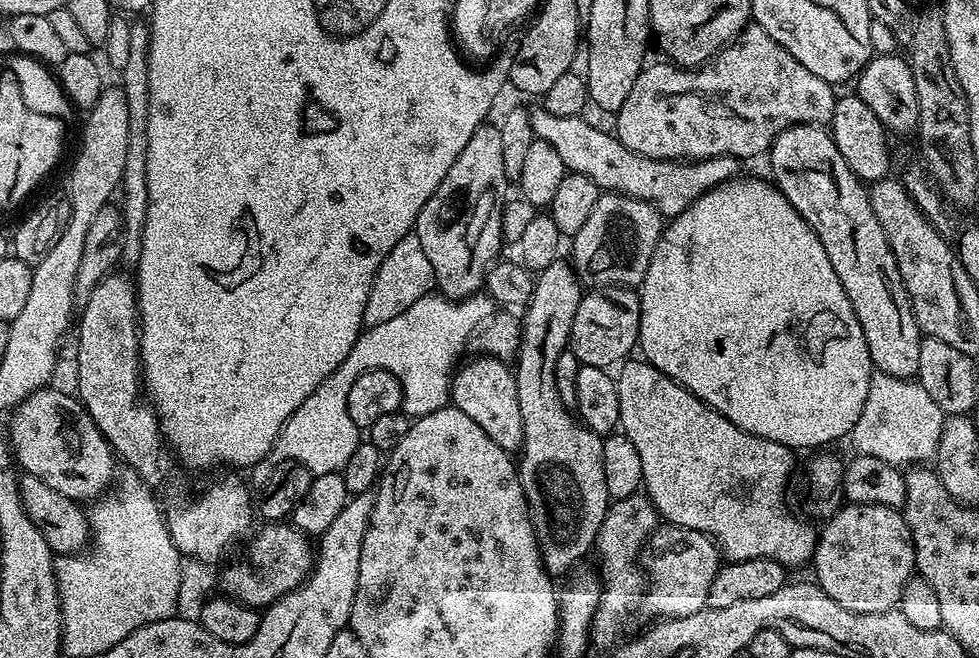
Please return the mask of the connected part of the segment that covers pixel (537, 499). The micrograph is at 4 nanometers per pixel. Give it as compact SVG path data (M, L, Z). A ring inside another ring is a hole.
M560 267L547 268L545 272L535 277L532 299L528 301L522 312L522 324L526 329L526 335L522 340L522 355L514 368L518 402L522 406L524 423L524 446L519 457L521 460L518 460L520 485L524 488L524 497L528 500L528 513L531 514L532 525L536 528L536 540L540 543L540 558L545 568L552 574L566 571L582 552L590 546L593 547L610 503L602 462L604 445L601 437L594 435L589 428L578 423L577 417L561 402L555 386L555 360L560 352L569 347L574 314L578 314L582 295L582 281L575 267Z

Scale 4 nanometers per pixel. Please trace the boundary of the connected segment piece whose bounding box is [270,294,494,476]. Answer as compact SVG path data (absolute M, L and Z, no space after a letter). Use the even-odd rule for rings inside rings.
M429 294L398 314L398 318L361 331L342 366L324 379L285 422L271 450L271 459L301 464L317 476L344 469L346 462L350 462L350 454L354 454L362 442L362 430L354 418L350 418L348 409L350 386L354 386L364 372L375 368L399 376L404 388L402 408L409 417L419 418L445 407L450 400L450 379L457 367L456 355L493 311L493 301L484 294L469 296L466 300L449 300L447 296Z

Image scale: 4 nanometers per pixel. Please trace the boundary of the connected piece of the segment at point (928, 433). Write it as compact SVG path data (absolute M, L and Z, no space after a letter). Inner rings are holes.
M873 371L866 406L858 414L850 441L859 455L882 458L882 462L897 466L916 466L935 457L944 417L934 398L915 379L899 380L888 372Z

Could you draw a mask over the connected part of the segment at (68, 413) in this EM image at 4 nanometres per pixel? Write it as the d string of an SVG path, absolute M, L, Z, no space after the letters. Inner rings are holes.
M52 387L37 388L11 413L12 448L16 451L16 460L27 475L38 478L66 499L95 501L99 497L96 495L107 493L113 483L112 471L117 461L112 446L98 430L89 410L75 395L67 396Z

